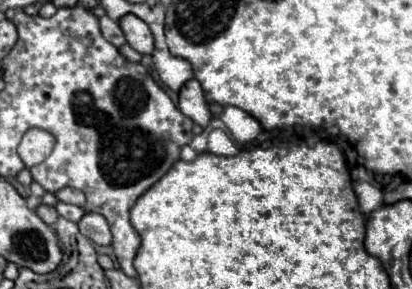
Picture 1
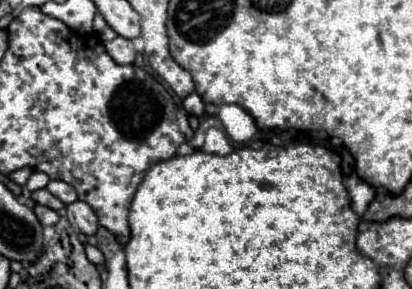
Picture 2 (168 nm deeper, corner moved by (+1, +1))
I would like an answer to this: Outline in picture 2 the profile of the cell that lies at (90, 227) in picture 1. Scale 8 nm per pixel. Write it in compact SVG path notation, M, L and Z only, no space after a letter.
M82 200L66 206L66 218L70 224L78 226L78 230L84 234L94 234L98 228L98 218L96 218L94 210Z

